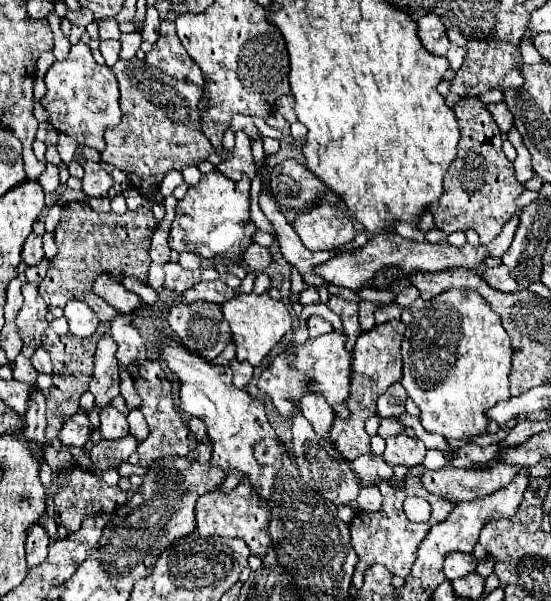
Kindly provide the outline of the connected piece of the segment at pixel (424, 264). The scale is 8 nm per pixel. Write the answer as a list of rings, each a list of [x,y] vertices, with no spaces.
[[[519,215],[515,219],[507,221],[507,227],[503,227],[503,231],[493,239],[491,245],[471,245],[465,243],[461,247],[453,247],[449,243],[427,243],[427,241],[411,241],[411,239],[403,239],[397,233],[391,231],[383,231],[379,235],[375,235],[373,239],[367,241],[365,247],[357,249],[357,251],[341,251],[337,257],[333,257],[331,261],[323,263],[321,267],[315,269],[317,275],[325,277],[325,281],[333,283],[333,285],[341,285],[341,287],[349,287],[349,289],[361,289],[367,287],[369,281],[385,267],[401,267],[403,273],[413,273],[413,271],[443,271],[443,269],[457,269],[457,267],[465,267],[465,269],[477,269],[487,257],[503,257],[503,253],[511,247],[513,235],[517,231],[517,223],[519,223]]]

